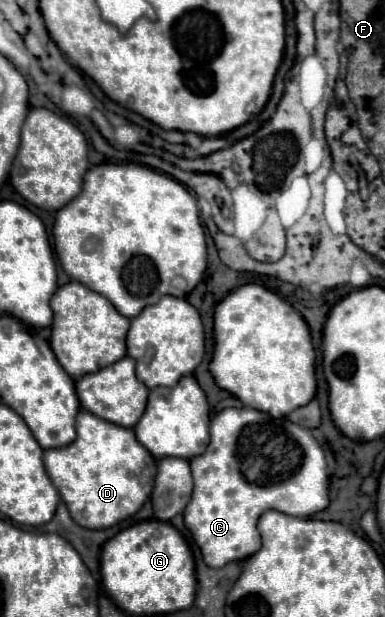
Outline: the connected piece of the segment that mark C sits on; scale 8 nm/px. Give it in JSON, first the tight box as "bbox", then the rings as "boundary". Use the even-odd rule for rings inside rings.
{"bbox":[184,407,328,567],"boundary":[[[228,407],[214,415],[210,423],[210,443],[200,457],[190,459],[194,493],[184,509],[184,525],[192,533],[208,567],[224,567],[230,561],[242,561],[260,549],[256,523],[268,509],[292,517],[308,517],[328,507],[328,473],[324,451],[314,435],[290,421],[278,421],[262,411],[248,407]]]}

